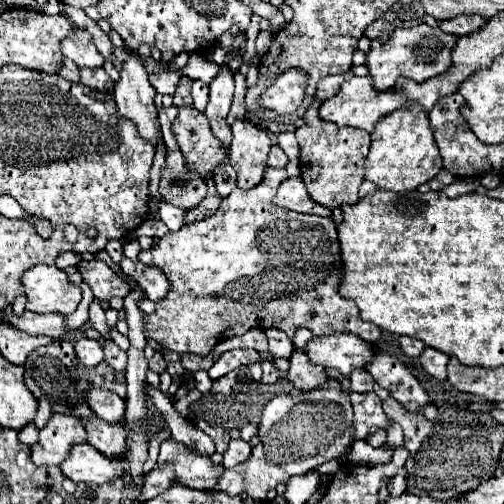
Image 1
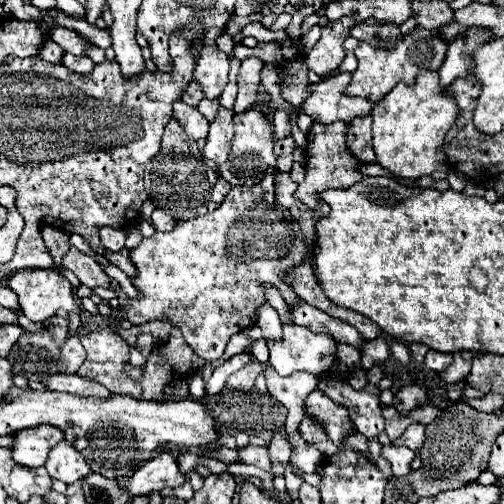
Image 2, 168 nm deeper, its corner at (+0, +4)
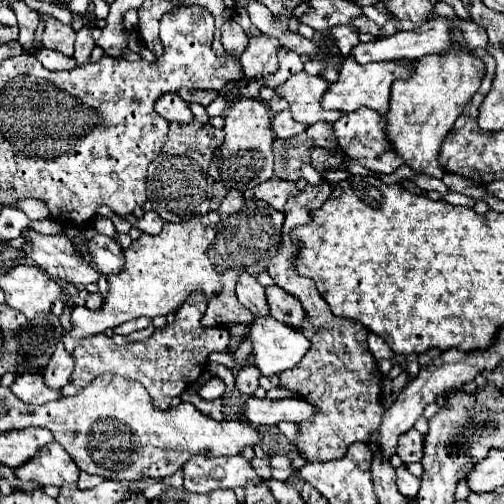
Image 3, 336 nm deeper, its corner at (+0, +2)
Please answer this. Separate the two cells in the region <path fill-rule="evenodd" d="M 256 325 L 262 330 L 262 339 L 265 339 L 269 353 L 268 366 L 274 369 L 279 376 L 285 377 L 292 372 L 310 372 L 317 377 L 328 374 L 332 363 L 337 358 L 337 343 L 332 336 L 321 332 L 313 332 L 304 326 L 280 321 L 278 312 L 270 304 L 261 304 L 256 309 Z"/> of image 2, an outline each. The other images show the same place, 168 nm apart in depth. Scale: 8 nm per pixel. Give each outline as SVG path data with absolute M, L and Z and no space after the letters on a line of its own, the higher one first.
M261 304L256 309L256 325L262 330L262 339L280 340L282 338L282 324L278 312L270 304Z
M294 323L282 324L282 338L280 340L265 340L269 353L268 366L279 376L285 377L292 372L310 372L317 377L328 374L332 363L337 358L337 343L332 336L321 332L313 332L304 326Z

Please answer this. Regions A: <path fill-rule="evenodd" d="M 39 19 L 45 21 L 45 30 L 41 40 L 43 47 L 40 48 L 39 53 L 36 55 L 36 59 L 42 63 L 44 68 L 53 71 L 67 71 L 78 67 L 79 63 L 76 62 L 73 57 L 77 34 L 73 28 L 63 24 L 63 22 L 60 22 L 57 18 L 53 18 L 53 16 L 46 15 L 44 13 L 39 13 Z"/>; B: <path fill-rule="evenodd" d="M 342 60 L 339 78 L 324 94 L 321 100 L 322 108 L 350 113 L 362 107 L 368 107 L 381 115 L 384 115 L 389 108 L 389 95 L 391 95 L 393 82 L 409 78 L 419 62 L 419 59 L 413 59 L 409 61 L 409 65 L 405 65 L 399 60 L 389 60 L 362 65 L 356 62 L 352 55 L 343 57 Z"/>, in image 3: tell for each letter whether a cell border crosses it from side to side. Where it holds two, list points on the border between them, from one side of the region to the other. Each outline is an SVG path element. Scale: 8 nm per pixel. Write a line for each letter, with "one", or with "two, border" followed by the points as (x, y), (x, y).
A: two, border (43, 47), (55, 49), (72, 56)
B: one

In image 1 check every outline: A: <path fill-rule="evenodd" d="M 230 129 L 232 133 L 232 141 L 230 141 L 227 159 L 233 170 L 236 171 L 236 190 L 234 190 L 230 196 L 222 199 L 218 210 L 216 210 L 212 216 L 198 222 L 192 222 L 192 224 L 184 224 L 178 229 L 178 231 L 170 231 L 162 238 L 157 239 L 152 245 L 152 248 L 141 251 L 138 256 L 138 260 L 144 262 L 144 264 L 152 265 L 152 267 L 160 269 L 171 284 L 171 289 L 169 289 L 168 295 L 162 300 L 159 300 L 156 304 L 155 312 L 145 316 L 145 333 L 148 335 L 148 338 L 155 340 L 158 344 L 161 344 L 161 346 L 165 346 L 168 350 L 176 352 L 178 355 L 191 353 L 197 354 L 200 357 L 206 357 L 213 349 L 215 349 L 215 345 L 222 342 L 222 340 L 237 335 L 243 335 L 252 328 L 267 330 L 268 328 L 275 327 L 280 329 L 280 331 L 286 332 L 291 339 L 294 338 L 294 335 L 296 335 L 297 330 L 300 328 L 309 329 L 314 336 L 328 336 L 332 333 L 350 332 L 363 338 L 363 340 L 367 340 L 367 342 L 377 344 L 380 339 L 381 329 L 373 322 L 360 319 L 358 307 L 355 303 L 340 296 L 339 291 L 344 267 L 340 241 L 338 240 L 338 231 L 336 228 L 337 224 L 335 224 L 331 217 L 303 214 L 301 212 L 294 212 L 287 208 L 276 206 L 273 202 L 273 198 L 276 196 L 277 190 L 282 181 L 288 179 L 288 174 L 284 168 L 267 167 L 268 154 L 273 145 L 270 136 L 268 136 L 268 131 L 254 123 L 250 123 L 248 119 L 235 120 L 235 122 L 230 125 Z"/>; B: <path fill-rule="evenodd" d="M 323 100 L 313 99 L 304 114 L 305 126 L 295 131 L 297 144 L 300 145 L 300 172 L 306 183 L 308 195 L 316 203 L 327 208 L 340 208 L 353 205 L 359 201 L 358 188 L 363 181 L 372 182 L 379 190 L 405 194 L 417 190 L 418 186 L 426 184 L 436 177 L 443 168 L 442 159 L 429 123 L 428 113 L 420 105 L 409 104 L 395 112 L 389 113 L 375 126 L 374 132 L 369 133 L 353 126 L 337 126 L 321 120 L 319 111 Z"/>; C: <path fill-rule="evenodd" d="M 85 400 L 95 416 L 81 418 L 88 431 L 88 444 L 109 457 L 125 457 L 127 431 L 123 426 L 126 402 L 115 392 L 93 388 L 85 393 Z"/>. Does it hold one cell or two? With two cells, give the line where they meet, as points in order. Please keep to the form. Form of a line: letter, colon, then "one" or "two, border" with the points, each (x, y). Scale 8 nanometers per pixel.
A: two, border (266, 166), (262, 178), (253, 187), (249, 189), (237, 187)
B: two, border (371, 133), (368, 153), (365, 156), (362, 168), (363, 180)
C: two, border (95, 416), (111, 424), (121, 422)

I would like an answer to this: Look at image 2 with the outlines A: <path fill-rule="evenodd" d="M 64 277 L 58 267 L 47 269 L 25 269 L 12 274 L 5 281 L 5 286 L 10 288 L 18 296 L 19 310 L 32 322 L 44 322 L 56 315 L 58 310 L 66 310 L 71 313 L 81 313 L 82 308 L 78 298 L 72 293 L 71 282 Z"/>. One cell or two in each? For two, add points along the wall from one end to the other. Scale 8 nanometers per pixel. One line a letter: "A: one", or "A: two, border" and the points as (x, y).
A: one

